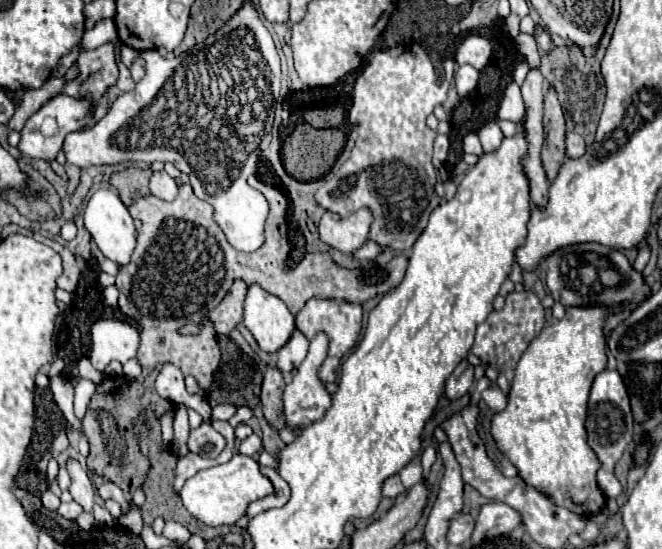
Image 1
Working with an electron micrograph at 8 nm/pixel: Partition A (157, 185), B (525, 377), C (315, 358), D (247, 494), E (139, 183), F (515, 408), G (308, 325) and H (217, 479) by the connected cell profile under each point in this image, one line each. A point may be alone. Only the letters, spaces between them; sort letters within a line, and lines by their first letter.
A
B F
C
D H
E
G

